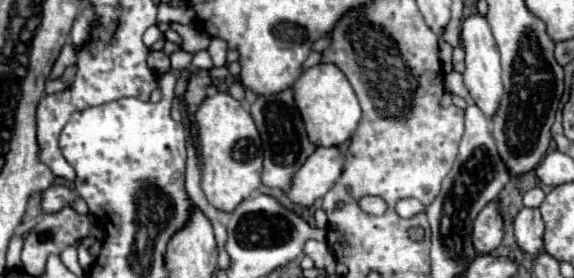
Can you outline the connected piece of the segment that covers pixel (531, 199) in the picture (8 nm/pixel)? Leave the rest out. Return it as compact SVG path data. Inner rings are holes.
M536 186L531 189L531 191L525 193L525 197L523 197L523 205L525 205L525 207L539 207L539 205L543 203L543 199L545 199L543 189Z

